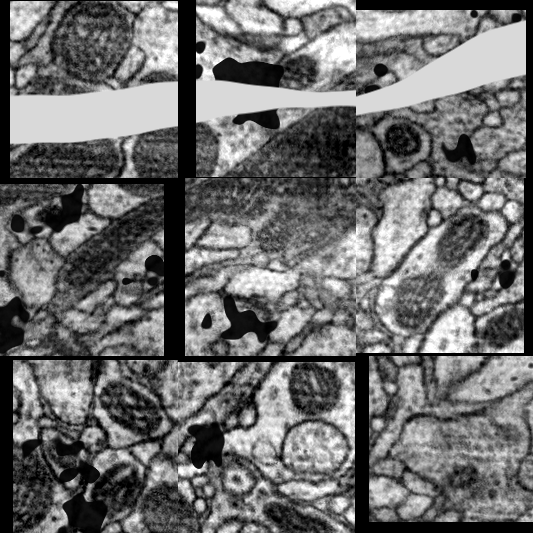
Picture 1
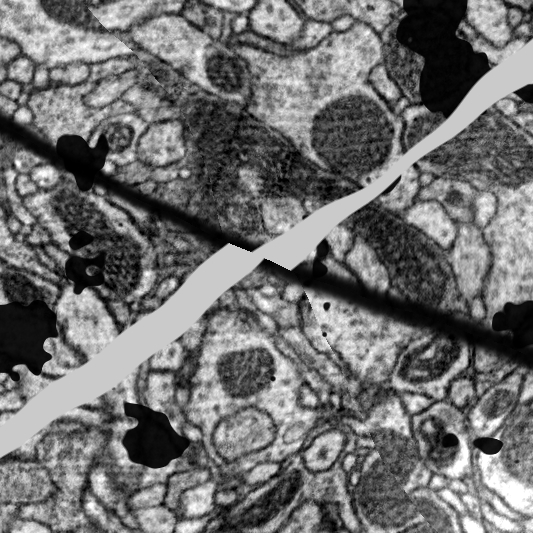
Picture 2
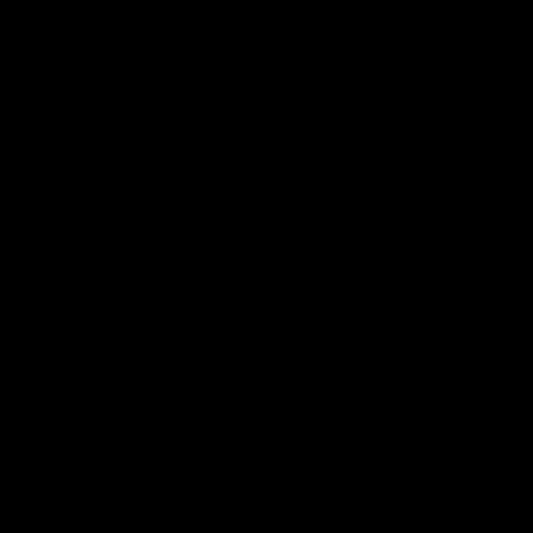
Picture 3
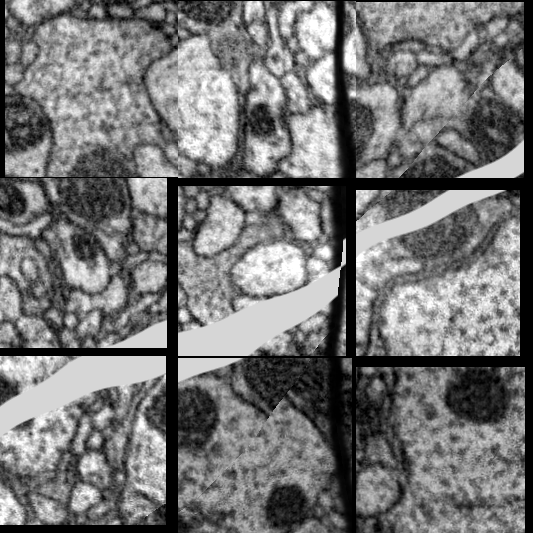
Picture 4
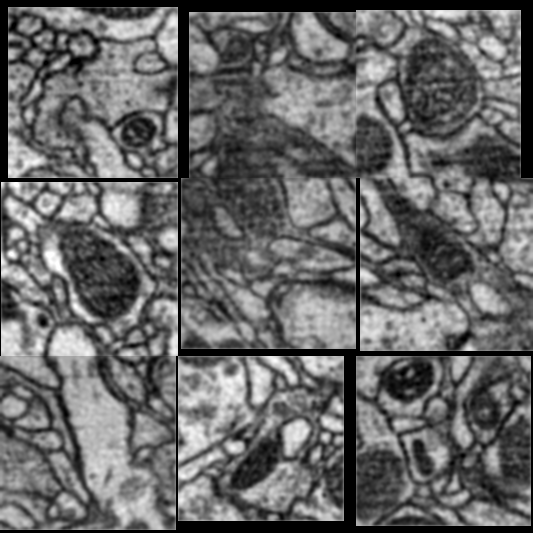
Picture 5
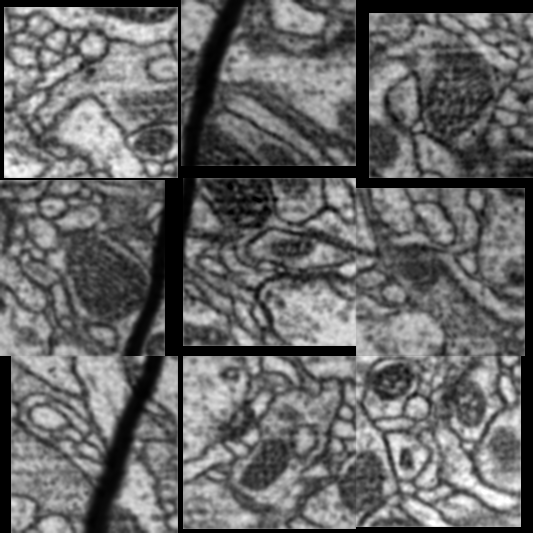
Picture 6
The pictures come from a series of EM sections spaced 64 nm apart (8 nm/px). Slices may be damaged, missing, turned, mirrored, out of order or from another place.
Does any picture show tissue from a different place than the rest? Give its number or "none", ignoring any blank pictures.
4

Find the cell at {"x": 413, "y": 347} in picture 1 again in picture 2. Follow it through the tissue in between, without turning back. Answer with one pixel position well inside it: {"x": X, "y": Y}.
{"x": 122, "y": 311}

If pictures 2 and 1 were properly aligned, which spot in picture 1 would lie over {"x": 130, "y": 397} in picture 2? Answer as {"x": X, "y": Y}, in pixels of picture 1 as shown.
{"x": 442, "y": 390}

